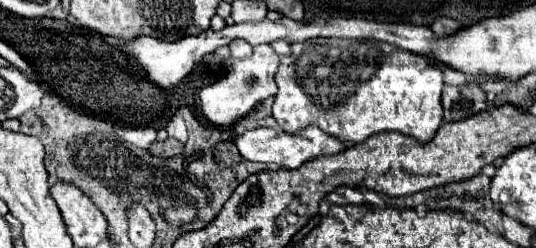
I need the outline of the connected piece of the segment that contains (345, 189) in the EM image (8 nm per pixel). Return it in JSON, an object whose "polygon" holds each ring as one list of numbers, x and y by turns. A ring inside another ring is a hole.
{"polygon":[[340,186,340,188,336,188,328,196,328,200,332,204,366,204,366,200,360,194,360,190,358,188,352,188,352,186]]}

